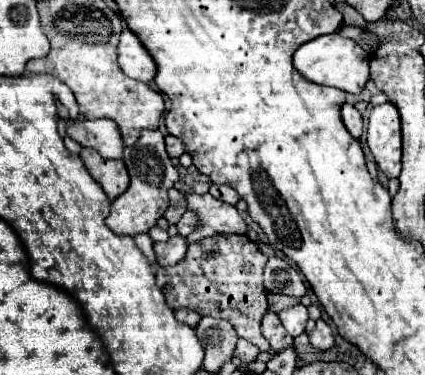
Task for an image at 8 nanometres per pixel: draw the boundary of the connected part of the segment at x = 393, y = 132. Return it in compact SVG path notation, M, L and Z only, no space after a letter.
M391 102L375 106L367 124L367 146L387 178L401 172L401 126L399 112Z

